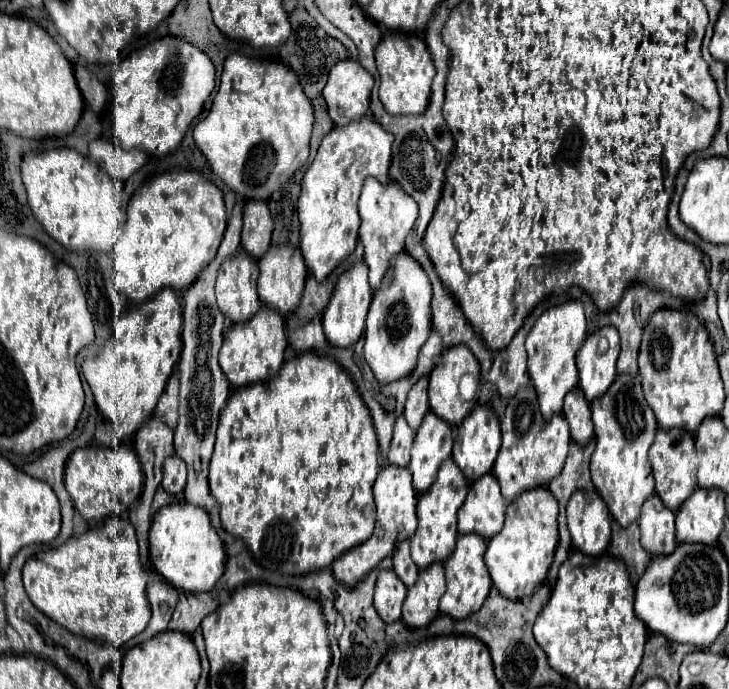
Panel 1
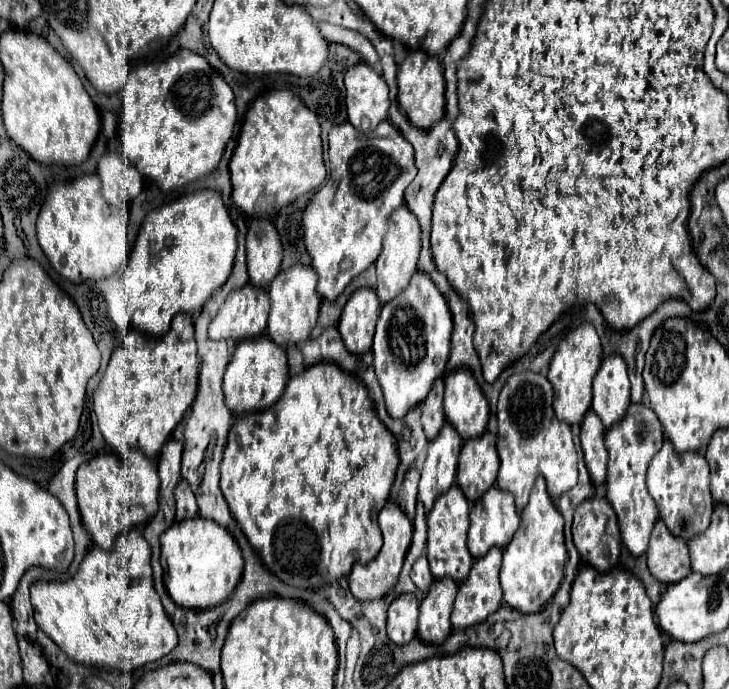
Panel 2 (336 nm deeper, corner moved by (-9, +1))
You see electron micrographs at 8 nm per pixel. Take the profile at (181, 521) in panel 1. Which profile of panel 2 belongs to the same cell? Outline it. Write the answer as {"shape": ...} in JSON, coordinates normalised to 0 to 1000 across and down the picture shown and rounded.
{"shape":[[[265,750],[265,753],[237,759],[221,776],[221,817],[229,832],[229,837],[224,837],[224,843],[226,843],[232,866],[243,878],[257,881],[257,884],[287,884],[287,881],[303,878],[320,861],[320,855],[325,852],[331,832],[333,832],[333,808],[331,808],[331,797],[322,788],[322,782],[311,774],[311,768],[306,768],[295,756],[287,756],[278,750]]]}

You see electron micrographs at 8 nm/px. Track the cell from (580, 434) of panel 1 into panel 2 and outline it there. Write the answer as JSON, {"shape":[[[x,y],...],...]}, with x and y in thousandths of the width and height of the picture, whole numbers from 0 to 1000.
{"shape":[[[808,597],[797,614],[797,649],[802,657],[802,672],[808,681],[808,689],[813,692],[813,704],[830,701],[833,687],[833,652],[830,652],[830,620],[824,608]]]}

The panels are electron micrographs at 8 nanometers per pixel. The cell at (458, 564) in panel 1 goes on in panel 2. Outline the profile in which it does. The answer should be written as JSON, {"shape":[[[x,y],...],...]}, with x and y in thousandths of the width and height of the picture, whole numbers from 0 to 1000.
{"shape":[[[676,794],[665,808],[652,811],[643,837],[630,846],[630,861],[621,878],[619,890],[619,907],[621,913],[641,913],[660,901],[665,901],[674,890],[679,890],[687,881],[687,852],[684,852],[684,823],[687,823],[687,797]]]}

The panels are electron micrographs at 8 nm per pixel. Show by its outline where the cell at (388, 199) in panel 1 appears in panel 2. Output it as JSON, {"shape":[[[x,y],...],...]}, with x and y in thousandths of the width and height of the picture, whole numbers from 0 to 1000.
{"shape":[[[550,298],[534,315],[534,332],[528,338],[528,347],[525,347],[525,364],[514,382],[514,388],[517,388],[517,431],[523,440],[536,437],[561,414],[561,405],[572,393],[575,361],[578,361],[575,321],[572,321],[572,315],[567,315],[567,309],[561,309],[561,303],[556,298]]]}

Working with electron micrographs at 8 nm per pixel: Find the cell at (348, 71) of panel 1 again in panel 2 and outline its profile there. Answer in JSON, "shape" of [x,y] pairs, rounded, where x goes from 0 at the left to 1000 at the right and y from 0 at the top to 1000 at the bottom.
{"shape":[[[501,91],[484,94],[473,106],[473,129],[476,167],[487,187],[506,193],[531,173],[534,129],[525,112],[512,103],[512,97]]]}

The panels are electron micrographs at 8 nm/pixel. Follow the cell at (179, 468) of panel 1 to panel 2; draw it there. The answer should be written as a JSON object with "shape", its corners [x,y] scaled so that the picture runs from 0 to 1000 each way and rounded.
{"shape":[[[248,695],[243,710],[240,710],[240,727],[243,727],[243,756],[251,756],[251,753],[270,747],[267,718],[265,718],[265,713],[254,695]]]}

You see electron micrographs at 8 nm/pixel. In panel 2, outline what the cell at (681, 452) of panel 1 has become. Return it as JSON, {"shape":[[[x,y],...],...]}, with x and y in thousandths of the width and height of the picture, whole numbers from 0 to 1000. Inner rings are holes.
{"shape":[[[912,637],[909,649],[893,666],[893,675],[888,684],[888,710],[904,736],[907,756],[920,768],[926,779],[945,785],[948,779],[953,779],[956,774],[964,774],[973,765],[973,750],[978,745],[978,724],[973,716],[973,672],[962,657],[953,657],[953,655],[929,657],[920,640]],[[956,710],[964,716],[964,730],[967,730],[964,742],[956,742],[951,730],[951,716]]]}

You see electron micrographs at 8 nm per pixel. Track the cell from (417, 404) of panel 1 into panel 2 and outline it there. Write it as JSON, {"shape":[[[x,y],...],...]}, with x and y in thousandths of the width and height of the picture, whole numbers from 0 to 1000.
{"shape":[[[599,550],[594,556],[594,565],[588,567],[586,579],[578,588],[580,594],[580,623],[588,640],[594,640],[594,634],[599,634],[599,628],[605,626],[605,617],[610,617],[610,597],[608,597],[608,550]]]}

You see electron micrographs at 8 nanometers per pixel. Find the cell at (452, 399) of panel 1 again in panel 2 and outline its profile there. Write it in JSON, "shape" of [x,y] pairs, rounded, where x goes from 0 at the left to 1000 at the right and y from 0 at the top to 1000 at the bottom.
{"shape":[[[630,536],[619,547],[610,550],[610,579],[608,579],[608,588],[610,588],[613,611],[627,623],[627,628],[632,628],[632,634],[638,640],[665,628],[668,611],[671,611],[671,585],[668,585],[663,567],[657,565],[657,559],[649,550],[643,536]]]}

